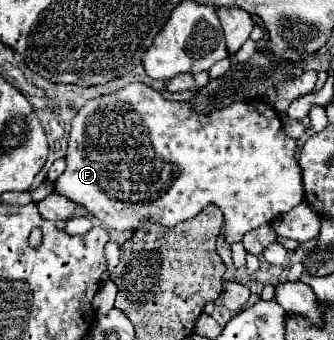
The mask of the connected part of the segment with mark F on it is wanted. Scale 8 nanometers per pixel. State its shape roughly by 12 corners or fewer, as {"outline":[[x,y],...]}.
{"outline":[[134,81],[72,119],[56,193],[116,231],[304,201],[264,99],[198,115]]}

